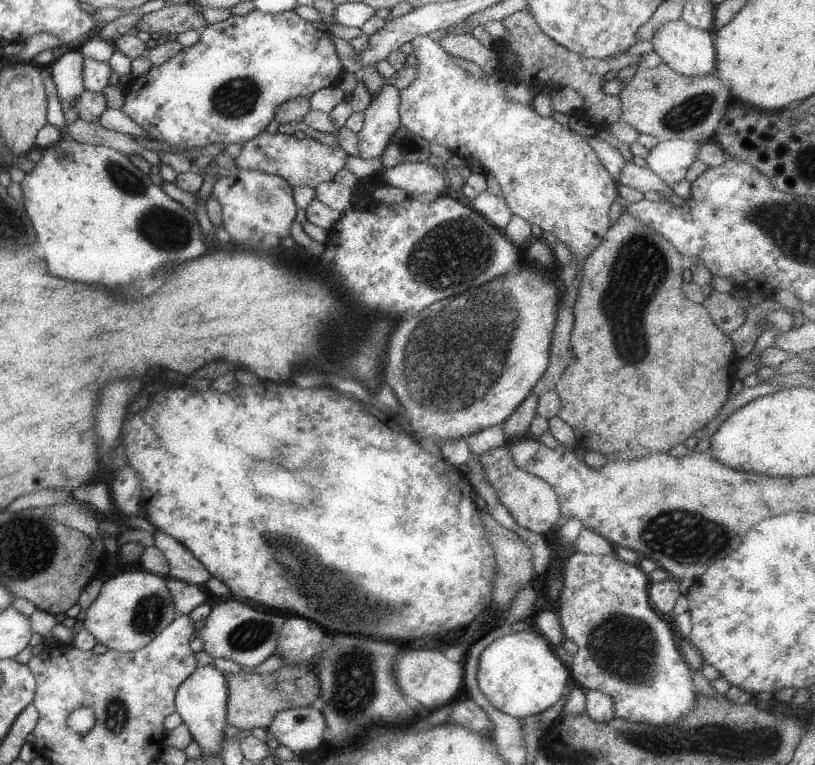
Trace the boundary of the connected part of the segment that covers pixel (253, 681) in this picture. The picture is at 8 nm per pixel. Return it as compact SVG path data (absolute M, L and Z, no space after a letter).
M284 665L271 673L248 673L238 670L225 673L228 683L227 723L241 731L253 728L268 729L274 716L282 710L310 707L321 694L321 684L313 666Z

